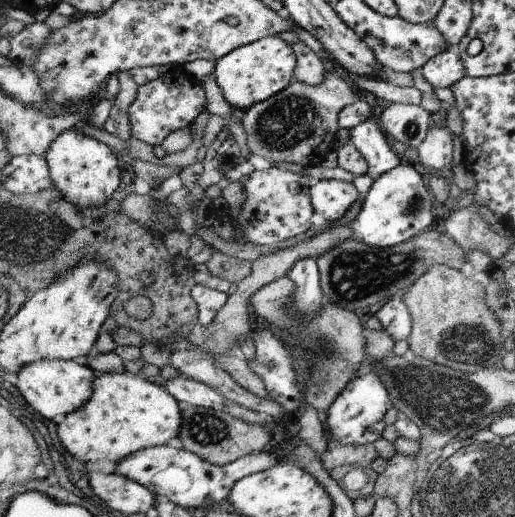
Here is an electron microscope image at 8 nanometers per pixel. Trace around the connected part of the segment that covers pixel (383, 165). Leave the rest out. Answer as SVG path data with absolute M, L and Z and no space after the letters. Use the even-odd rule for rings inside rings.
M372 113L372 117L364 123L350 129L350 142L357 146L362 157L366 158L369 164L366 175L372 179L378 179L403 163L403 157L392 151L392 140L380 129L376 113Z

